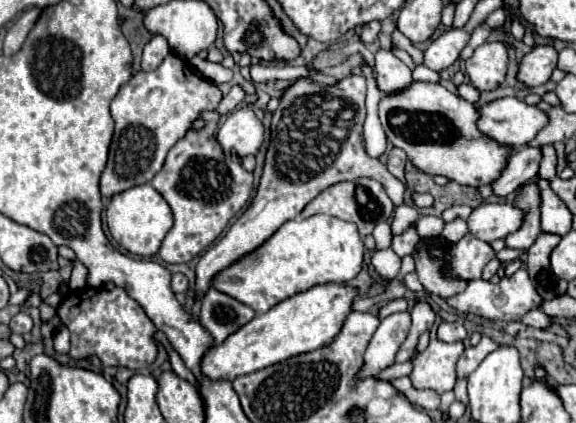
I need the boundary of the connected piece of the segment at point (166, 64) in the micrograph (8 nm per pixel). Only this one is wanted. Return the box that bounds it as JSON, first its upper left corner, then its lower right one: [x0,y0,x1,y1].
[100,55,222,197]

